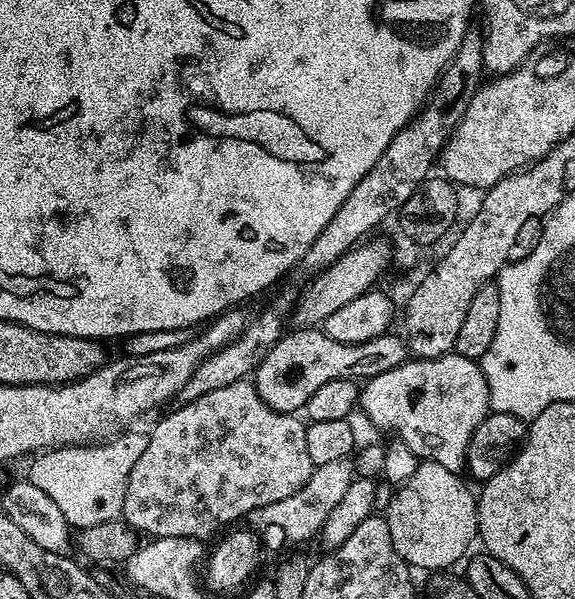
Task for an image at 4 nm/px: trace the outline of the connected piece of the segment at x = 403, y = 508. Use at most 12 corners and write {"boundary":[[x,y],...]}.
{"boundary":[[421,461],[384,517],[409,567],[449,569],[477,539],[476,496]]}

